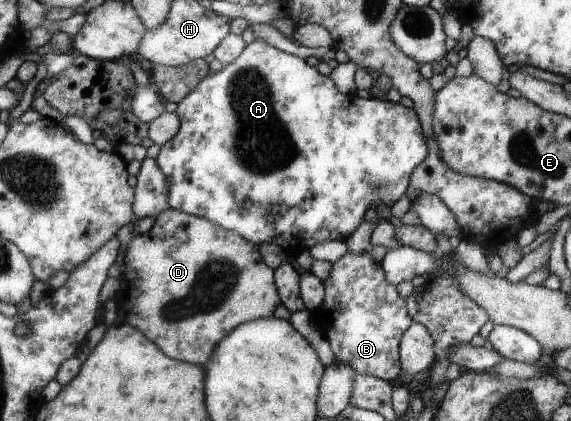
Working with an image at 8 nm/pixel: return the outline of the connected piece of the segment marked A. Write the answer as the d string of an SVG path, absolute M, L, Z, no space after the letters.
M255 37L235 61L224 65L217 73L209 73L209 77L201 80L200 84L178 103L175 113L181 120L180 129L175 137L160 147L160 153L156 158L169 187L170 207L187 214L208 218L209 221L225 229L241 234L241 237L252 245L260 246L263 242L274 243L292 253L311 249L313 245L322 241L345 241L363 223L363 215L371 203L379 208L376 211L381 214L393 207L405 193L405 189L408 189L417 165L428 156L428 141L419 114L414 108L407 108L400 103L391 103L382 99L363 99L363 125L361 125L359 123L361 107L357 97L351 99L349 96L349 105L347 105L347 95L343 95L335 85L331 85L329 76L323 77L321 73L315 73L315 68L307 65L305 59L275 49L267 41Z

